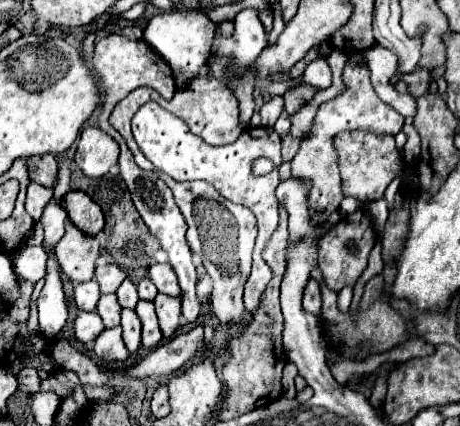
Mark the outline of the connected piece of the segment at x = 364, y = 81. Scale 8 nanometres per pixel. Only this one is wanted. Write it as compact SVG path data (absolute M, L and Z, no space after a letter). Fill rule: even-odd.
M348 61L342 73L342 81L346 89L336 99L330 99L318 107L316 117L312 121L312 129L308 135L302 137L300 149L292 159L292 175L306 177L312 181L308 205L314 223L324 223L334 211L338 211L344 199L344 193L340 191L340 171L338 171L338 153L334 149L334 137L342 131L368 131L374 135L396 135L404 125L404 117L398 111L394 111L390 105L380 101L380 97L372 89L370 71L364 63Z

